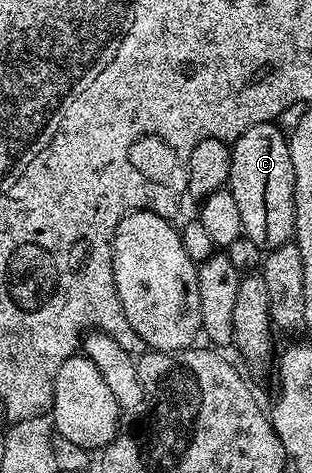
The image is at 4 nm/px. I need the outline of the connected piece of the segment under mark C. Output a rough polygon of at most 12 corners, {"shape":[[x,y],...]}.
{"shape":[[287,135],[233,139],[228,188],[265,252],[294,237]]}

